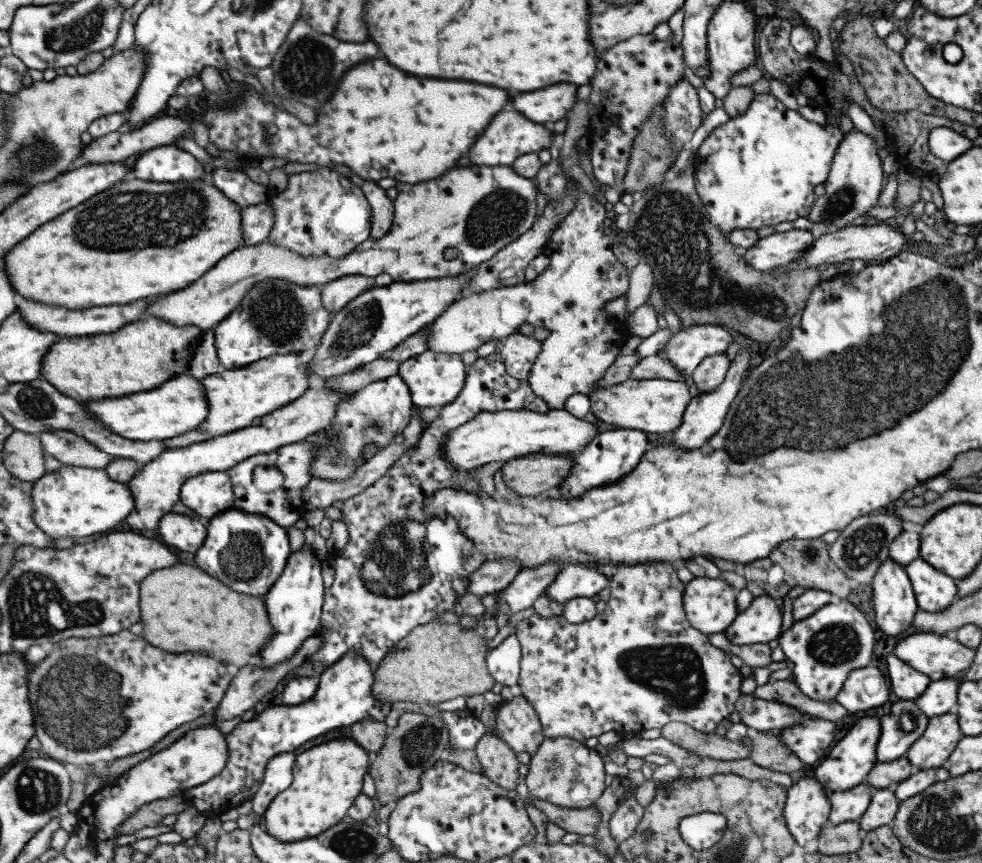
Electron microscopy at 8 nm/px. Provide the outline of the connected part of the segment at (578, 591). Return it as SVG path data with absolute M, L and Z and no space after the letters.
M568 563L545 588L545 594L550 600L555 600L563 606L578 596L596 598L606 586L609 586L608 579L598 568L598 564Z

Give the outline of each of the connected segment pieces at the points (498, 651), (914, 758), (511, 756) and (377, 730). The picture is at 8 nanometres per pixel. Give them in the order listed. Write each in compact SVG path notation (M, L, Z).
M516 634L504 638L496 648L492 648L486 657L488 671L495 682L514 688L519 693L521 647Z
M956 711L929 719L920 739L907 751L907 759L920 769L945 766L963 738Z
M486 734L474 751L483 766L483 775L502 788L515 790L519 784L517 754L494 734Z
M364 719L352 724L346 729L346 734L366 753L377 754L385 744L388 732L386 723L377 720Z

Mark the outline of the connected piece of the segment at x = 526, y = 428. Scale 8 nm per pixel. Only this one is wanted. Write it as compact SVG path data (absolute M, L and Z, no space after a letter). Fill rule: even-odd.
M549 409L545 413L530 410L498 410L481 412L472 420L451 430L443 442L443 456L462 471L489 462L508 462L532 453L578 454L602 430L588 418L578 418L566 409Z

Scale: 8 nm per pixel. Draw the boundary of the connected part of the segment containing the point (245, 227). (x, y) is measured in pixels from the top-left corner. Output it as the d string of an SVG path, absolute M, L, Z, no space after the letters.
M268 203L241 208L243 246L264 243L273 225L273 208Z

